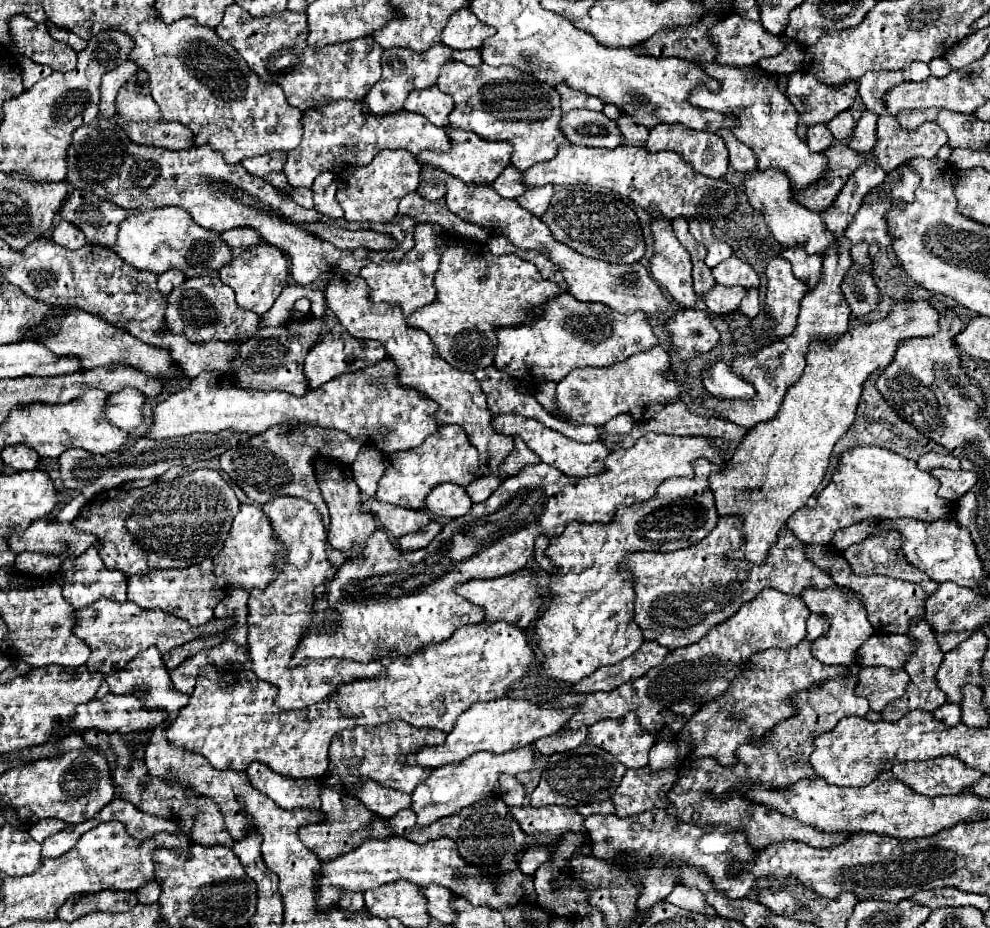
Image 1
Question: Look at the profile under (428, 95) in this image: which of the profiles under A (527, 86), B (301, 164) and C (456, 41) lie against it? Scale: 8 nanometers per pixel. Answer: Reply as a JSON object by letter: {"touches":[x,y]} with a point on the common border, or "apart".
{"A":{"touches":[452,100]},"B":{"touches":[424,118]},"C":"apart"}

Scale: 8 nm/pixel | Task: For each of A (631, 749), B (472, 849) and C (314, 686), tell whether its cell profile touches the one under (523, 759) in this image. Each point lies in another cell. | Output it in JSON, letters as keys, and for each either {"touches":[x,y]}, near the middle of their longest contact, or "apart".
{"A":"apart","B":{"touches":[443,816]},"C":"apart"}

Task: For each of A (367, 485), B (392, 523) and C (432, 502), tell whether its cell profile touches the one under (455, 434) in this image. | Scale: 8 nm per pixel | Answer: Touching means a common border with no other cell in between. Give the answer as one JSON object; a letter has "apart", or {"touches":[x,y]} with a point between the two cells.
{"A":{"touches":[382,476]},"B":{"touches":[398,506]},"C":{"touches":[441,484]}}

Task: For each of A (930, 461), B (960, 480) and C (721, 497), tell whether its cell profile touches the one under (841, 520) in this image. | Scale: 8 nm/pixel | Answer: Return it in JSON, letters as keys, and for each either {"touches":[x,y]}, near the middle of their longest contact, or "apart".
{"A":{"touches":[921,468]},"B":{"touches":[938,487]},"C":{"touches":[795,511]}}

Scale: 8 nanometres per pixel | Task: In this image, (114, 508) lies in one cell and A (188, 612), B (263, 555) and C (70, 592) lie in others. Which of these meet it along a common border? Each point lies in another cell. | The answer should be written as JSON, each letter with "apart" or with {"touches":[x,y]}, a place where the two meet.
{"A":{"touches":[171,568]},"B":{"touches":[228,532]},"C":{"touches":[106,565]}}

